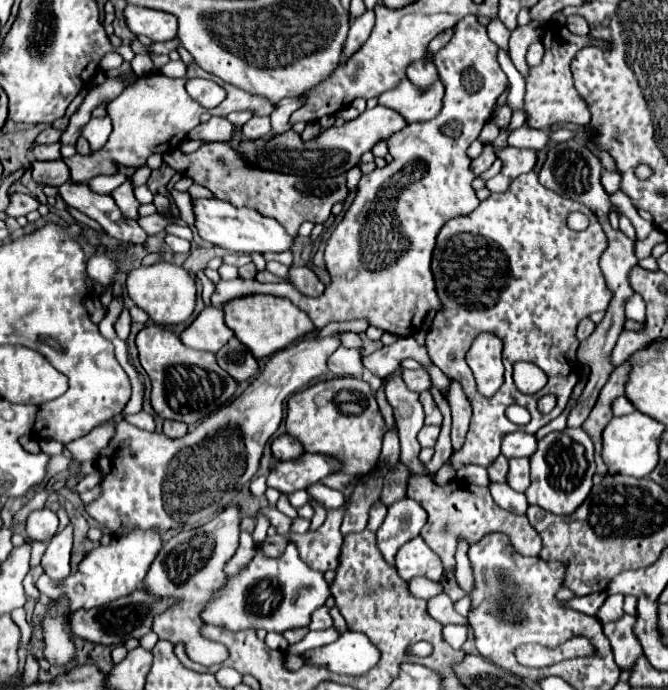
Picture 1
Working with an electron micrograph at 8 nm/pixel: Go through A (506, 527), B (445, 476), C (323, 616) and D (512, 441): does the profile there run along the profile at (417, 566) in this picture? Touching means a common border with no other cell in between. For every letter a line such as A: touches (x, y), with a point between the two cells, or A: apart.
A: touches (434, 551)
B: apart
C: apart
D: apart

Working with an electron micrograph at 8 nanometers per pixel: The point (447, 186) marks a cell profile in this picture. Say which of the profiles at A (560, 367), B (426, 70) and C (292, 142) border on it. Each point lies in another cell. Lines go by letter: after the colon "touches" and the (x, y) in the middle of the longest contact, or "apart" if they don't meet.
A: touches (433, 253)
B: touches (436, 69)
C: touches (397, 131)

